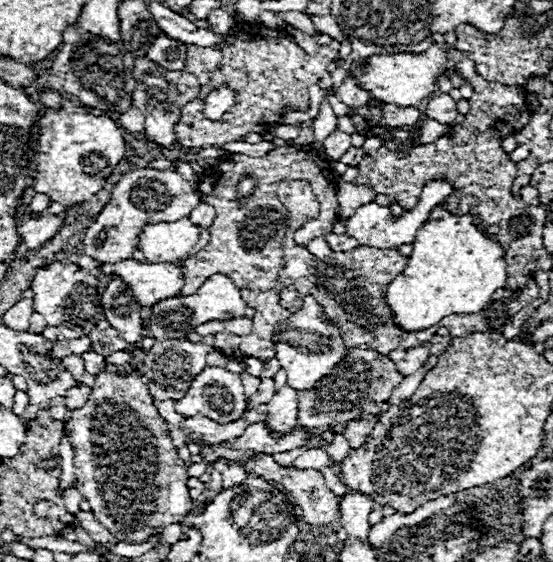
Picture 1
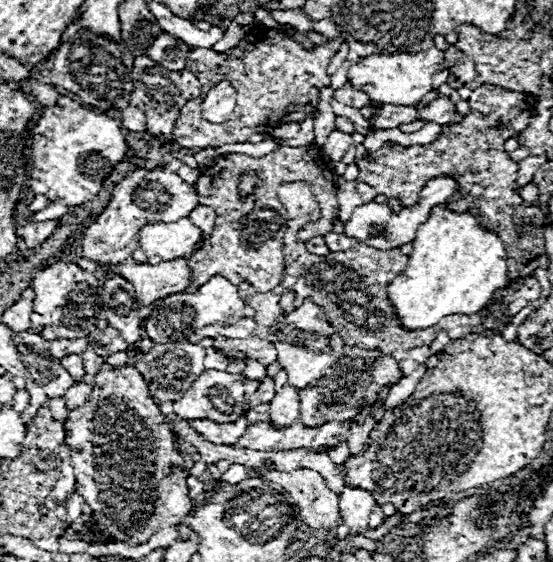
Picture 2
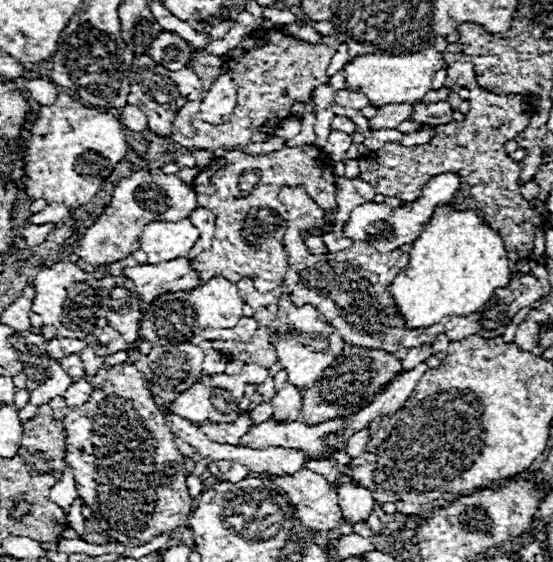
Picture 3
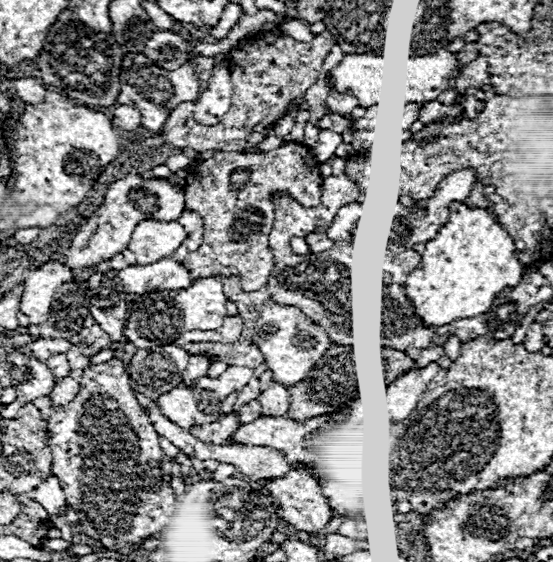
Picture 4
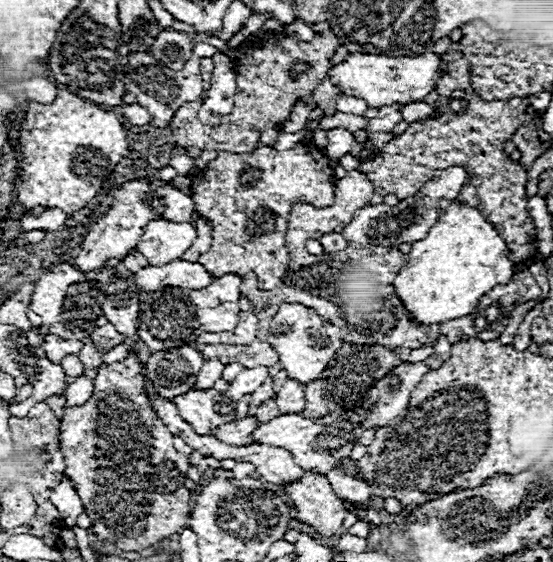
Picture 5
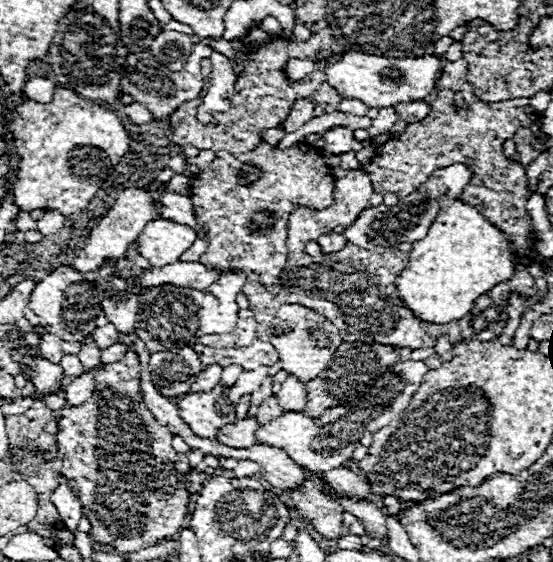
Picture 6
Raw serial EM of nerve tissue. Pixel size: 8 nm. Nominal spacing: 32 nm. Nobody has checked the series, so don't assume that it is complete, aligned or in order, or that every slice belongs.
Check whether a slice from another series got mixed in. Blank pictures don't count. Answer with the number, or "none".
none

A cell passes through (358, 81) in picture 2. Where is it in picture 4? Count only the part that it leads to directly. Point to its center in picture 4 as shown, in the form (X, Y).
(372, 80)

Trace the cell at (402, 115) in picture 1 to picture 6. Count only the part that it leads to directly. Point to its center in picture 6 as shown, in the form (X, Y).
(388, 118)

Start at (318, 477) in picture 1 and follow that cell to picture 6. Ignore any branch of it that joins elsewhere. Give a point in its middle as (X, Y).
(325, 514)

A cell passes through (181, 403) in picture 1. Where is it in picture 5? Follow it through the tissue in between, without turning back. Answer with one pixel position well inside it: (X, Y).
(205, 410)

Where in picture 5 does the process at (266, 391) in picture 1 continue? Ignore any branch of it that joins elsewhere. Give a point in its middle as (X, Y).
(265, 392)

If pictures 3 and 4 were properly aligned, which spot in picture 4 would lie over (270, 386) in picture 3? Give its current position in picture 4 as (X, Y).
(255, 386)

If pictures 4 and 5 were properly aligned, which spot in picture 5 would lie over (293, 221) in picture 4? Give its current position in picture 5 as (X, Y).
(308, 221)

